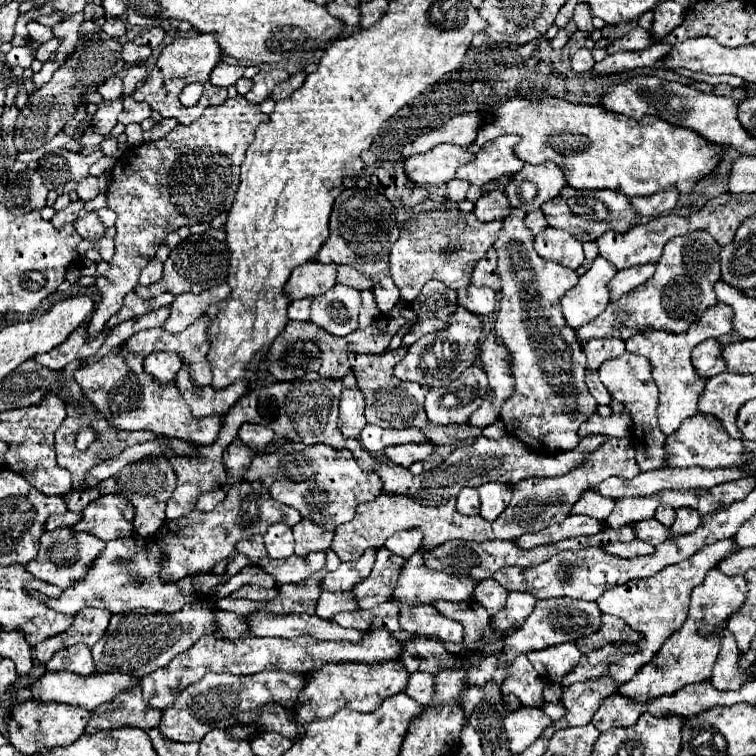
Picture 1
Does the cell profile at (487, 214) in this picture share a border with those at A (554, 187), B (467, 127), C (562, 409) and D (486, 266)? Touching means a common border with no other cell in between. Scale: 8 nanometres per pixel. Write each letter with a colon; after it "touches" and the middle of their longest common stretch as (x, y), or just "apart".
A: touches (507, 198)
B: apart
C: touches (507, 214)
D: apart

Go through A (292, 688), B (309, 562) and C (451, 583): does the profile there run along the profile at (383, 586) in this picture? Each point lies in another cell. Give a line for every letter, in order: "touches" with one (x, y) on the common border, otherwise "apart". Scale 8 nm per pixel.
A: apart
B: apart
C: touches (397, 579)

